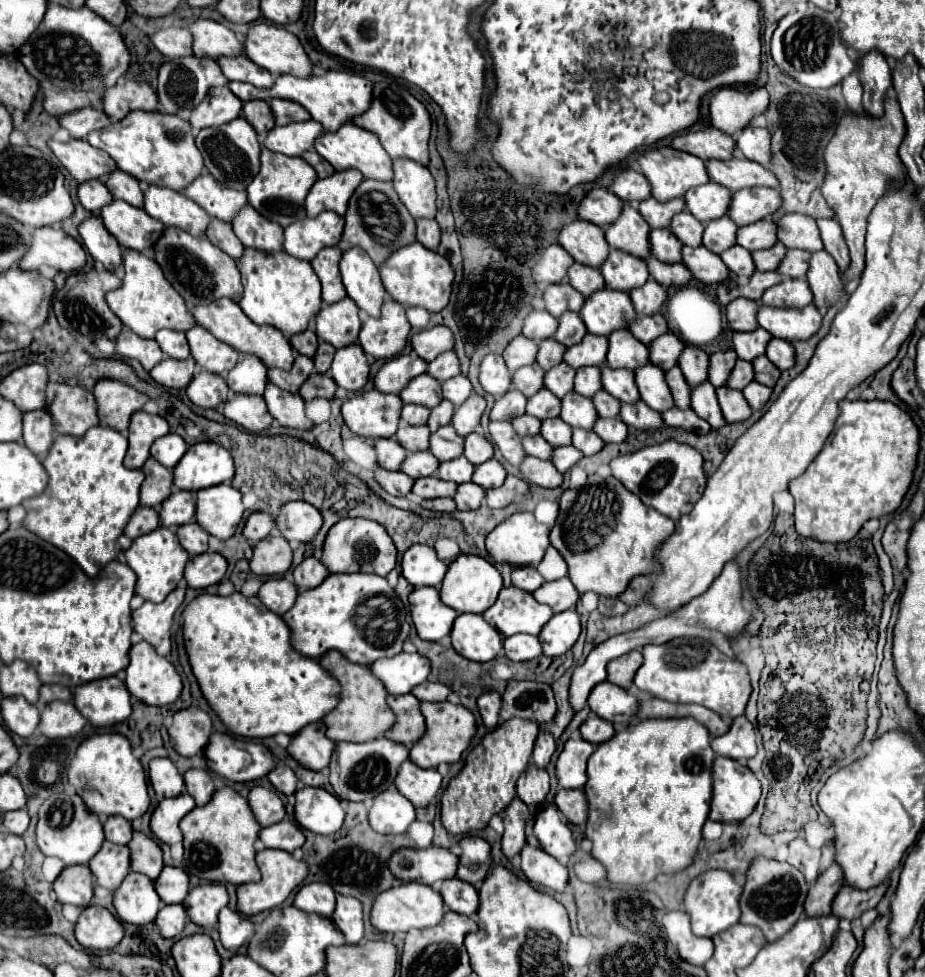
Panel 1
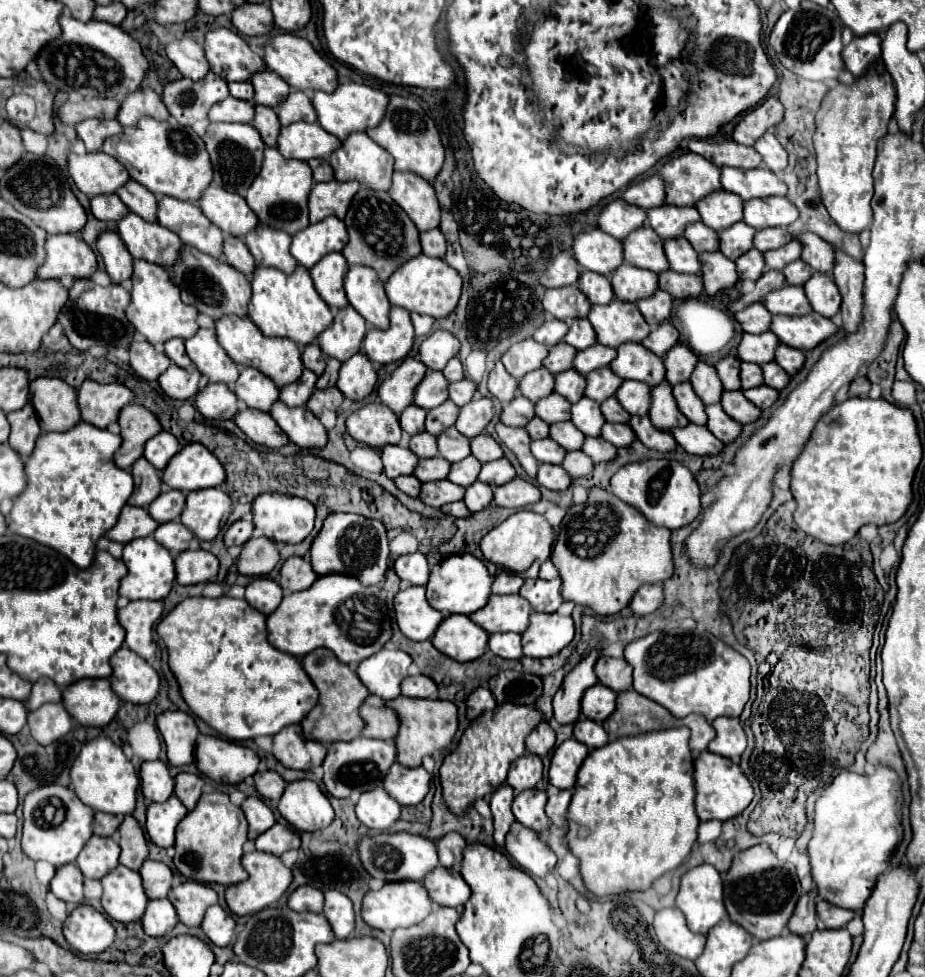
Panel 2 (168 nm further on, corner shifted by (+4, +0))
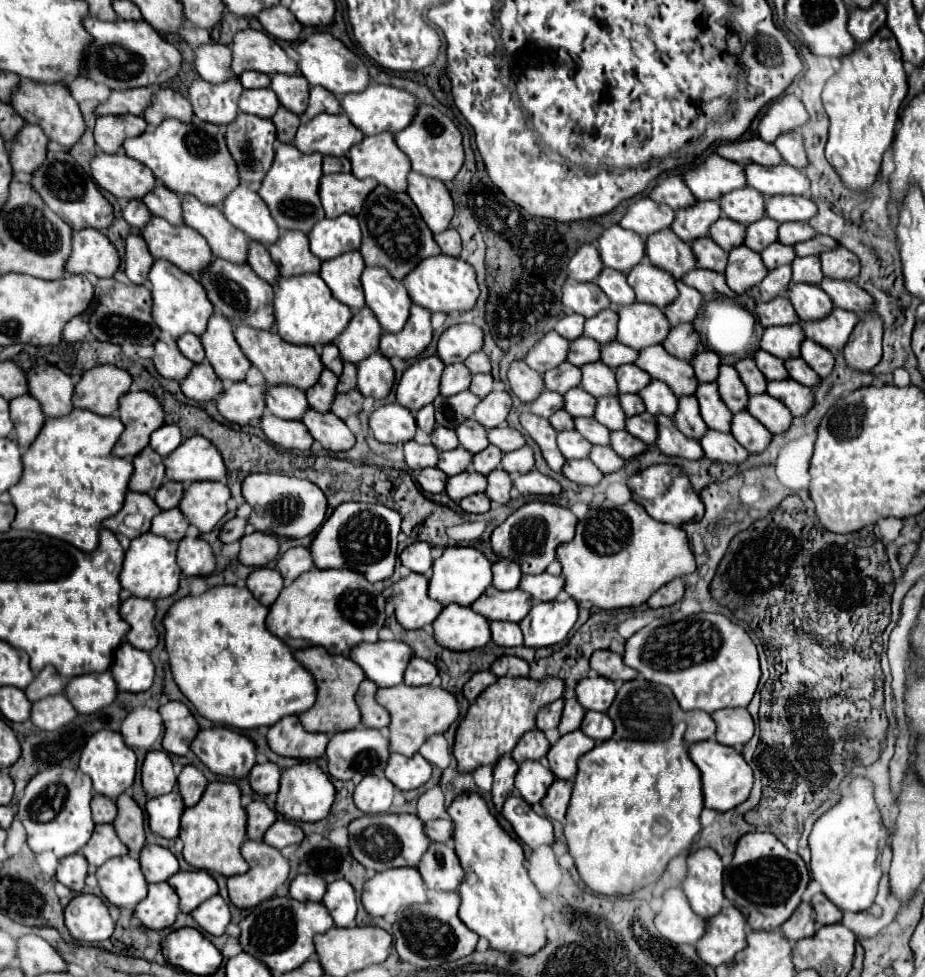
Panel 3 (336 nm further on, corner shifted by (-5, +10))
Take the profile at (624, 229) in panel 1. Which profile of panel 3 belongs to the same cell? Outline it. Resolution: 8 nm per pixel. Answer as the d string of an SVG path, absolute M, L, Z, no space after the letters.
M661 230L647 238L647 258L655 262L653 266L673 274L675 280L681 280L697 266L697 258L691 250L691 244L683 242L671 230Z

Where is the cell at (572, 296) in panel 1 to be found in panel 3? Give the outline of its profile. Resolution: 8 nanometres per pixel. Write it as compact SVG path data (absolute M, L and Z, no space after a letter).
M567 280L565 288L563 288L563 304L569 310L573 310L573 312L577 312L585 318L591 318L597 312L611 306L605 292L597 284L593 284L593 282L573 282L573 280Z

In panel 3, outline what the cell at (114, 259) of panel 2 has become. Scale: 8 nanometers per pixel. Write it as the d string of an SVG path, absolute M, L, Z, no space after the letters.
M129 236L125 240L125 274L133 284L147 284L149 268L155 258L151 256L143 236Z

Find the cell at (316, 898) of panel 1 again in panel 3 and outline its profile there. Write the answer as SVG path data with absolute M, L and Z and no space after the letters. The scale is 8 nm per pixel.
M299 874L289 886L289 896L299 902L321 902L325 888L327 888L327 884L325 884L325 880L321 880L321 876Z

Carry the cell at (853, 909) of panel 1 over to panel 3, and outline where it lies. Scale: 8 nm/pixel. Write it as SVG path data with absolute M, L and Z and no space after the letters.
M815 894L811 898L811 906L815 910L817 924L821 924L821 926L825 926L825 924L837 924L841 920L841 916L843 916L843 912L835 904L831 904L823 894Z

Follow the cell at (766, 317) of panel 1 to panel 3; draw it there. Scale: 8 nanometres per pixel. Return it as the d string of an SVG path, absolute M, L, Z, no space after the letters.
M835 308L827 318L817 322L803 322L799 324L805 328L805 336L829 350L843 350L849 340L849 334L859 324L859 316L849 310Z

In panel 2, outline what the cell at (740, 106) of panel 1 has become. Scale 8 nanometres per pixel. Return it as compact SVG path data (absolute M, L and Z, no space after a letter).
M768 96L764 98L756 108L748 110L738 124L732 130L732 140L738 144L748 144L752 146L752 142L764 134L768 128L776 126L780 122L784 114L784 106L778 102L778 98Z

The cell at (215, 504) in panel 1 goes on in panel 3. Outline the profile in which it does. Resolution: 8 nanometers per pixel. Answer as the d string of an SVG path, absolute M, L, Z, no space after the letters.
M187 482L179 510L201 534L211 532L225 516L229 488L223 482Z

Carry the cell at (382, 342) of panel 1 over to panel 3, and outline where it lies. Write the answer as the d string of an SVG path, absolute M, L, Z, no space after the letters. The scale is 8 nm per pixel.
M413 304L411 316L405 324L405 328L397 334L383 332L381 336L381 354L387 358L399 356L403 360L417 358L433 338L433 328L431 328L431 312L425 310L423 306Z

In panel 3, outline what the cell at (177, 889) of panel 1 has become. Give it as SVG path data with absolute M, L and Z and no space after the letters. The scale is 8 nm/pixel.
M143 846L139 852L139 862L147 882L165 882L179 870L177 858L163 846Z

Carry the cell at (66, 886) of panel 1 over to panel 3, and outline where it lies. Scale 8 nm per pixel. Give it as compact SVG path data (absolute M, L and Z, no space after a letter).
M73 854L59 860L55 878L63 886L71 888L73 892L81 892L85 886L85 876L87 876L87 860L83 854Z

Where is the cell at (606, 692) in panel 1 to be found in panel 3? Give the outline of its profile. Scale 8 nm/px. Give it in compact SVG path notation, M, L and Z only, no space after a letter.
M589 676L585 680L579 680L577 688L577 702L585 708L585 710L597 710L597 712L607 712L607 708L611 706L613 698L615 698L615 684L607 678L601 676Z

